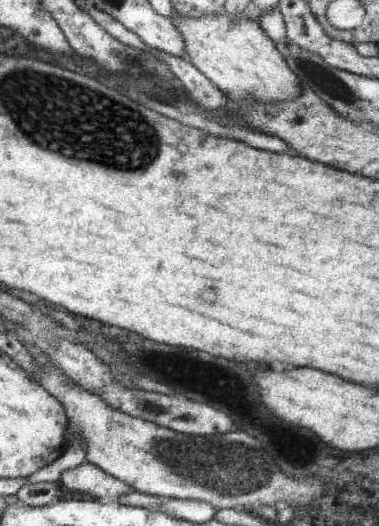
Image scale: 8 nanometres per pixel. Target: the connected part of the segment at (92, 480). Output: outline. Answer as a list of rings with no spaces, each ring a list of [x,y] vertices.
[[[86,461],[74,468],[61,471],[58,483],[67,489],[89,491],[94,499],[105,497],[105,495],[118,497],[121,494],[134,491],[131,486],[107,475]]]

